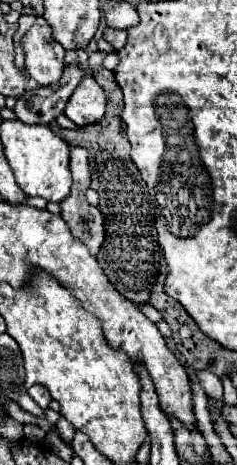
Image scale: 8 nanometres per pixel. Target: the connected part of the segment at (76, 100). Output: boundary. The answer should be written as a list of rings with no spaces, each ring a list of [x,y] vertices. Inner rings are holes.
[[[92,75],[82,77],[78,87],[74,89],[64,115],[72,119],[76,125],[90,125],[104,117],[106,109],[106,95],[104,89],[94,81]]]

